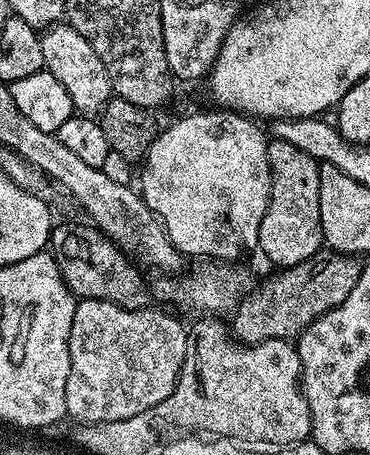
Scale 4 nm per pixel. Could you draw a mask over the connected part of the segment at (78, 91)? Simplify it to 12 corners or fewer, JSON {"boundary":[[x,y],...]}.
{"boundary":[[69,25],[40,34],[45,69],[74,110],[97,115],[113,93],[103,59]]}

